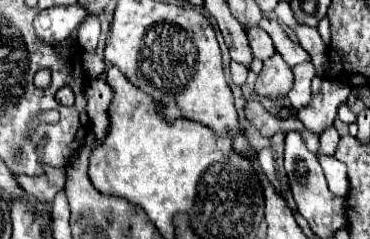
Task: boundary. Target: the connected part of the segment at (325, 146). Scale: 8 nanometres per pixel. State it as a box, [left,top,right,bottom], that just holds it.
[319,126,339,156]

